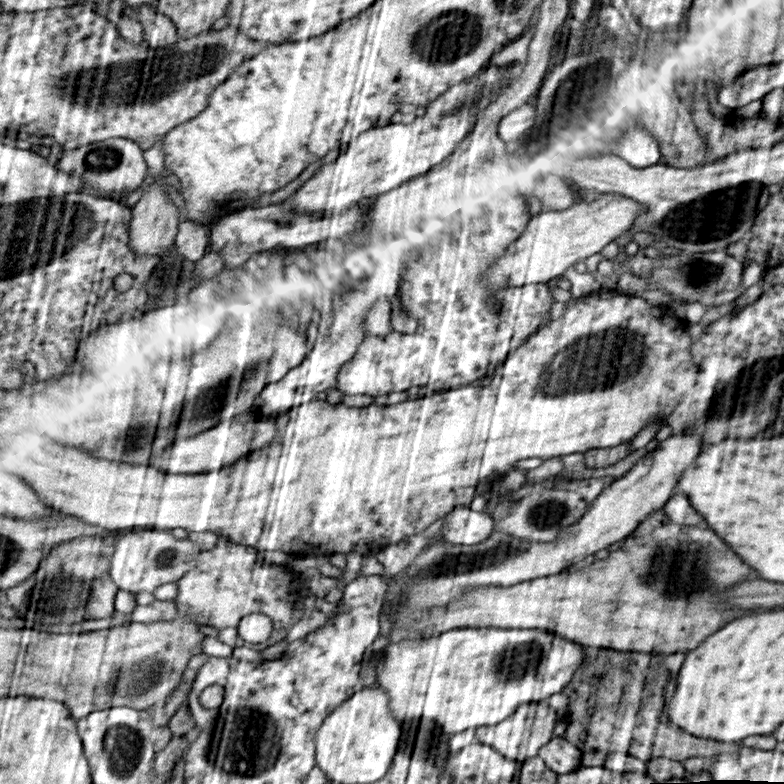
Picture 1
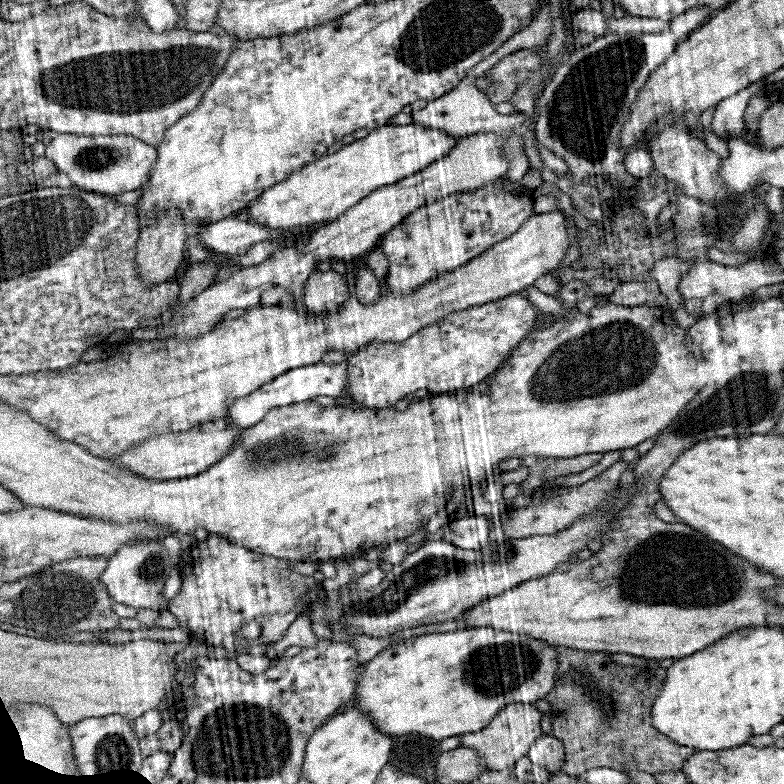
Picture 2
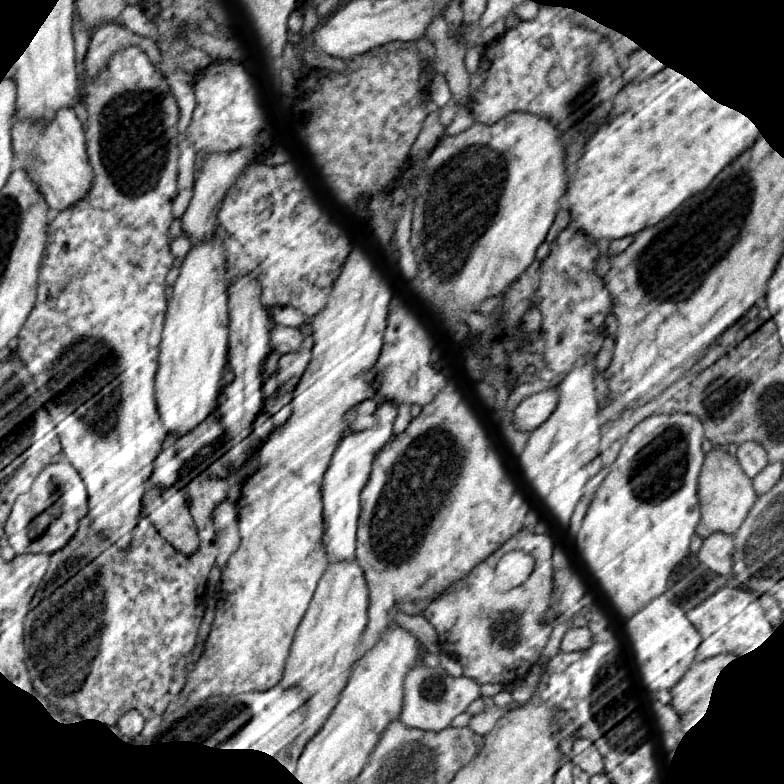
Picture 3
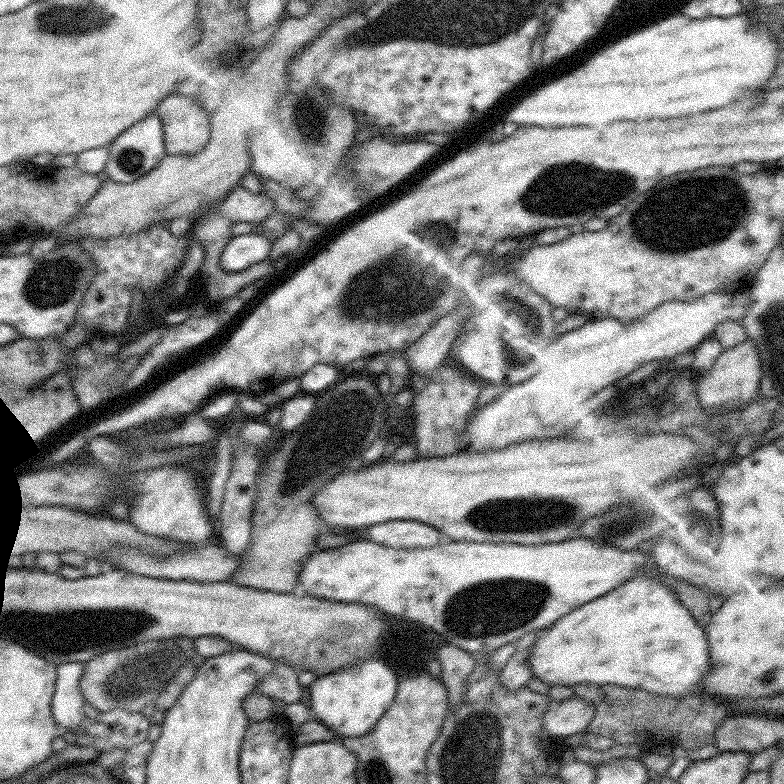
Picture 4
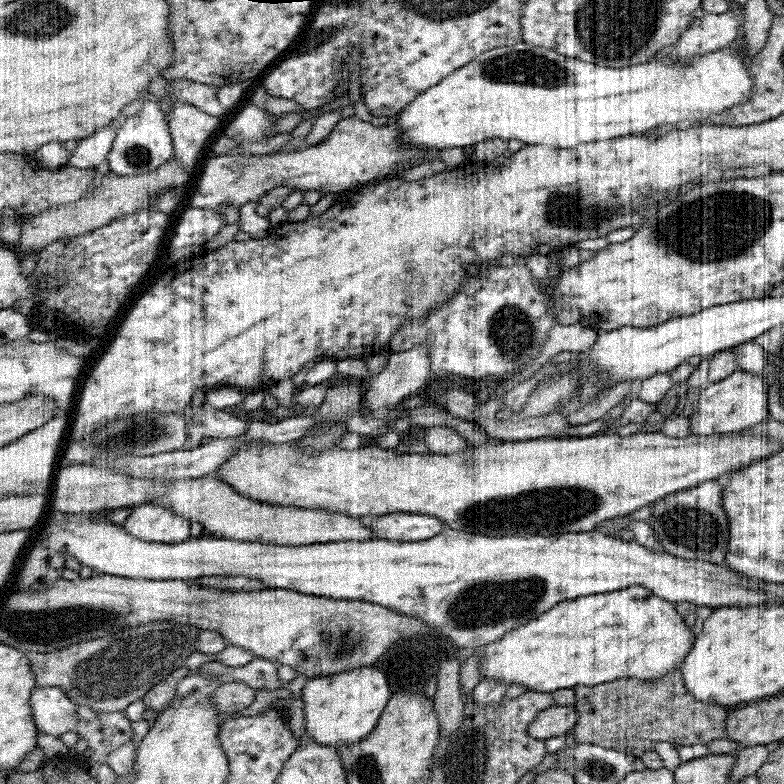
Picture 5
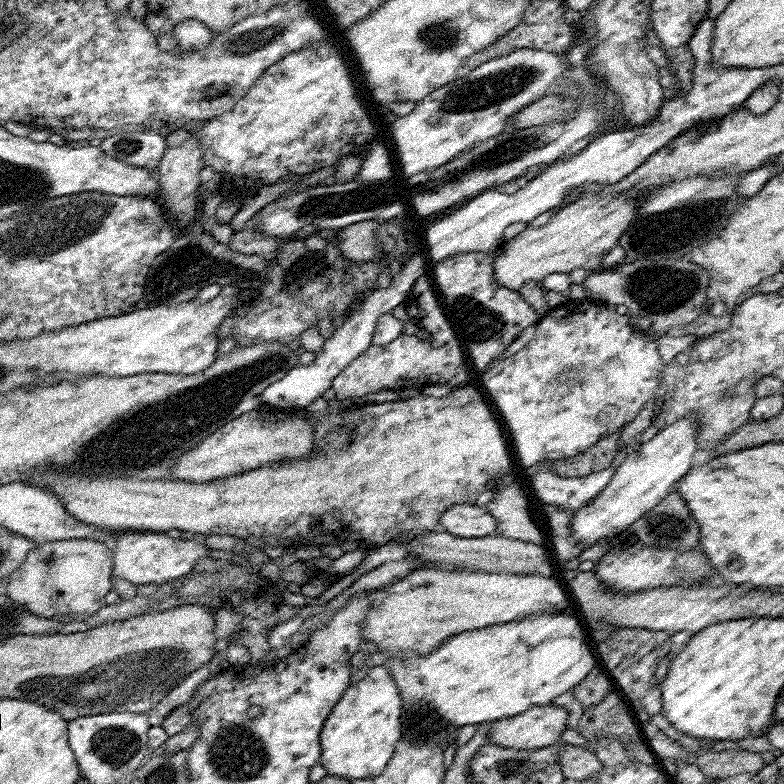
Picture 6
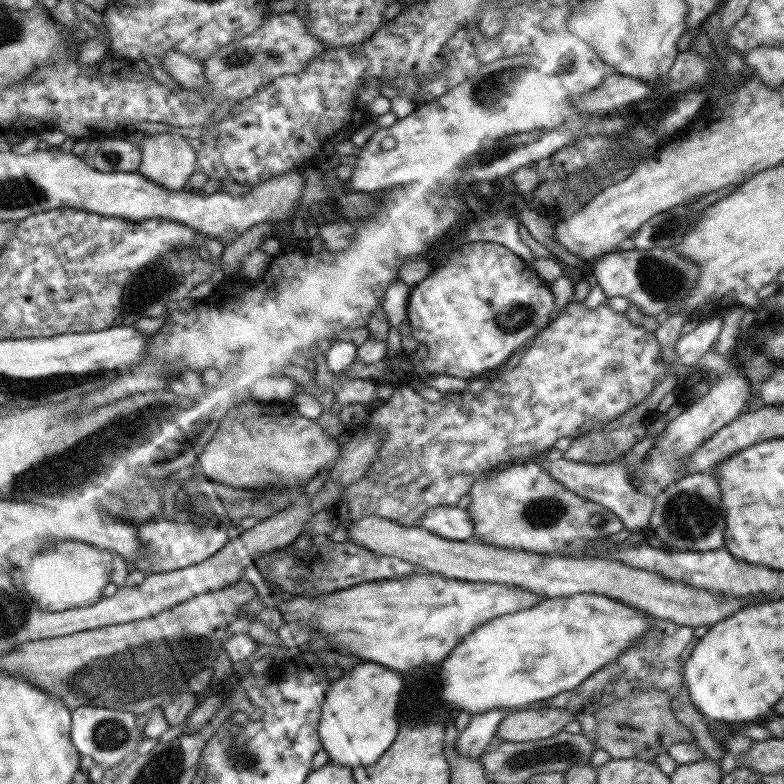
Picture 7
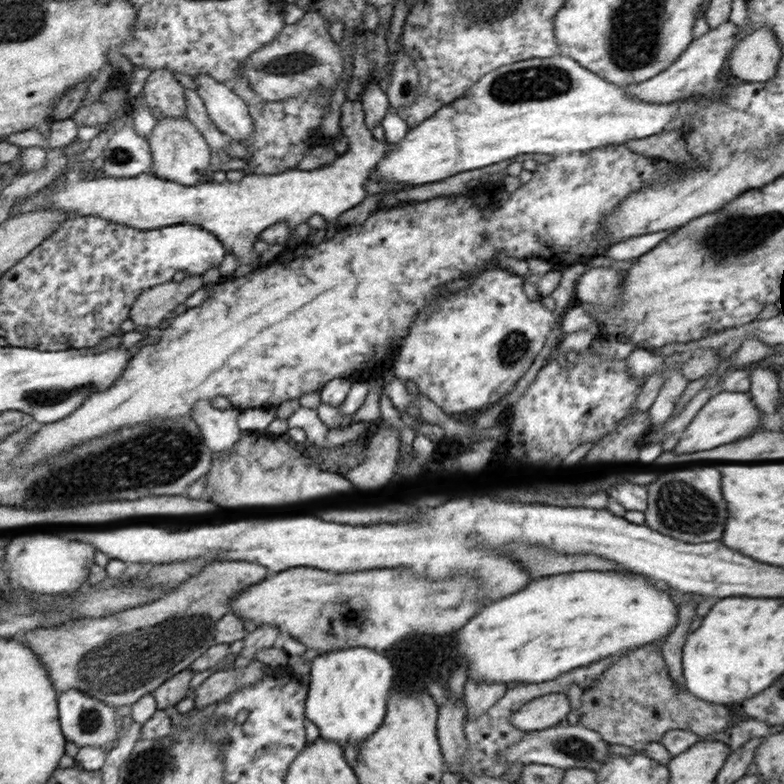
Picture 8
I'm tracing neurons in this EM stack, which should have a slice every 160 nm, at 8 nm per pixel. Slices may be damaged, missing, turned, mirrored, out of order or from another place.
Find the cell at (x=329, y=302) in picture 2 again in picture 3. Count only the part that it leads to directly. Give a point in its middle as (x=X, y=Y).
(x=278, y=389)

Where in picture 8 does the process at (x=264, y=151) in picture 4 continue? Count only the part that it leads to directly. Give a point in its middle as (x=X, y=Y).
(x=233, y=115)

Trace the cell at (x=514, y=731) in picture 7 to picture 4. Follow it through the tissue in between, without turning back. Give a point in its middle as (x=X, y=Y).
(x=567, y=718)

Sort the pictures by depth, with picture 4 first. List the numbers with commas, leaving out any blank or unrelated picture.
4, 5, 8, 7, 6, 1, 2, 3

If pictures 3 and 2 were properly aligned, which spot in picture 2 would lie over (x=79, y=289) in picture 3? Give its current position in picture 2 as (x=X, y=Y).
(x=301, y=67)

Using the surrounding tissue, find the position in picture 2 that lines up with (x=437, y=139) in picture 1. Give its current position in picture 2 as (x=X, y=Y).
(x=445, y=134)

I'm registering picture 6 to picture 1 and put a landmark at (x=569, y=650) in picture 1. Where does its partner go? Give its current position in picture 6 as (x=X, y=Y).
(x=577, y=648)

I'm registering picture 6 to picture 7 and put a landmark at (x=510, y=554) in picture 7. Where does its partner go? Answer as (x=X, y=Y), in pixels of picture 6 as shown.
(x=522, y=551)

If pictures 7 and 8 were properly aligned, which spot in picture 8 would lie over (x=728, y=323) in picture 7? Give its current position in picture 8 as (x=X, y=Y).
(x=722, y=344)

